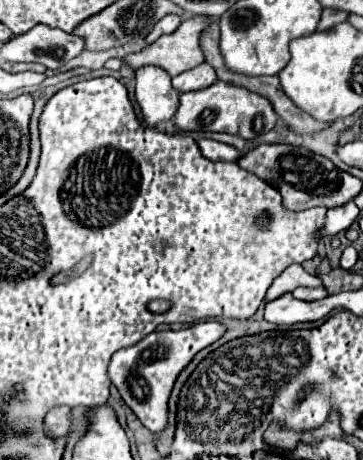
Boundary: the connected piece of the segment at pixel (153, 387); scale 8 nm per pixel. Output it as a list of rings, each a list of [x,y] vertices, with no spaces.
[[[217,320],[199,322],[199,326],[183,330],[155,330],[145,336],[141,344],[121,348],[109,362],[109,380],[119,390],[123,402],[137,414],[137,418],[151,430],[161,432],[167,424],[167,400],[177,374],[191,362],[191,358],[215,342],[225,332],[225,326]]]

